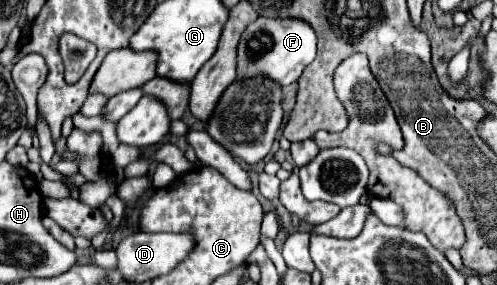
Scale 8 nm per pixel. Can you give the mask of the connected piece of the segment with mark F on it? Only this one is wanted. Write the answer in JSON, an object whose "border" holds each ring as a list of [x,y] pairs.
{"border":[[[259,16],[255,22],[247,26],[247,30],[241,36],[237,48],[237,62],[239,62],[237,78],[251,78],[263,74],[287,86],[301,76],[307,64],[313,62],[315,52],[317,52],[317,36],[311,24],[307,24],[305,20]]]}

